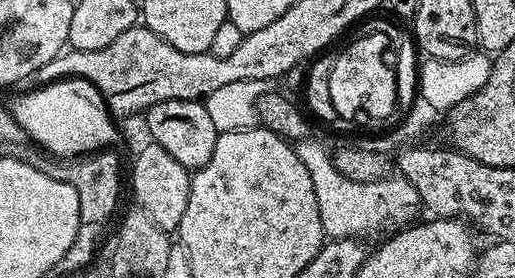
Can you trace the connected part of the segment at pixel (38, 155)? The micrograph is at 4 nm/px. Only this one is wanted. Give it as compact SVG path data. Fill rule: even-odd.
M25 146L17 151L17 158L48 173L48 177L56 177L58 181L64 181L76 189L80 197L80 217L83 223L96 221L105 224L107 222L106 218L118 207L118 198L122 195L122 183L124 187L124 171L122 175L122 163L118 160L117 150L95 151L88 155L80 155L77 159L59 159L47 157L37 146Z

